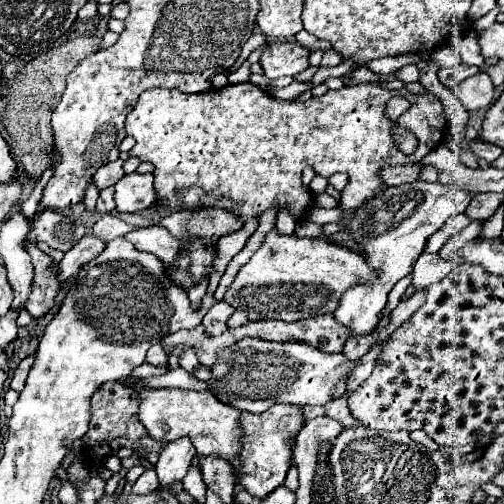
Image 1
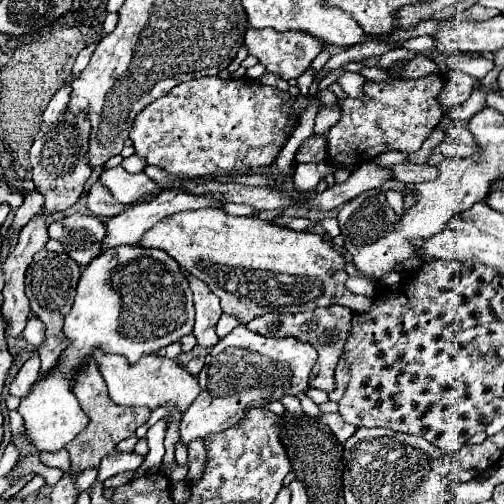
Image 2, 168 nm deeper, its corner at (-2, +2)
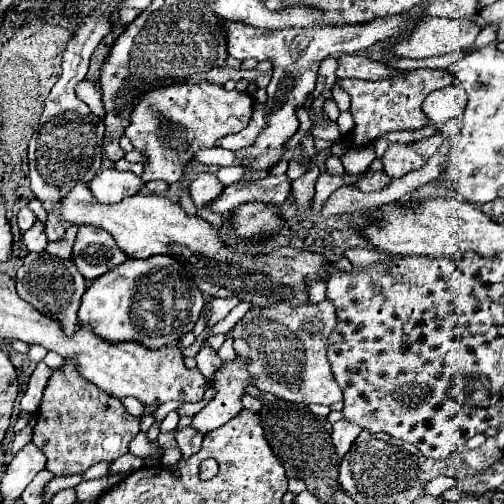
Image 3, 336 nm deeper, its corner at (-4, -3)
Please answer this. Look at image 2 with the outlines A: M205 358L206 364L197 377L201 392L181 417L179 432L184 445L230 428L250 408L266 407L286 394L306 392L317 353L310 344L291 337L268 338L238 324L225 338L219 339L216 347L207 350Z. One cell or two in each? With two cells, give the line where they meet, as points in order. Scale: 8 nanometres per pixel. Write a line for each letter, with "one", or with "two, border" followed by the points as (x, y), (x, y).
A: one

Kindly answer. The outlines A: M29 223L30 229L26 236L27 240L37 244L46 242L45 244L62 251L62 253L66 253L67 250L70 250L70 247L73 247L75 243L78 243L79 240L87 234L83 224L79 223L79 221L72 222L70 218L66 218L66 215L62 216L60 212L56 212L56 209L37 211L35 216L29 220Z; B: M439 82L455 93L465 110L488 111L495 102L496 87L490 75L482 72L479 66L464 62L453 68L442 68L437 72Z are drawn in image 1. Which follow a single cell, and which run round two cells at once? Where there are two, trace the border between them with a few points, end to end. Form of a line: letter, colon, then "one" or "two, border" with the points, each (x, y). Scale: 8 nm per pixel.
A: one
B: two, border (481, 71), (466, 77), (453, 91)

